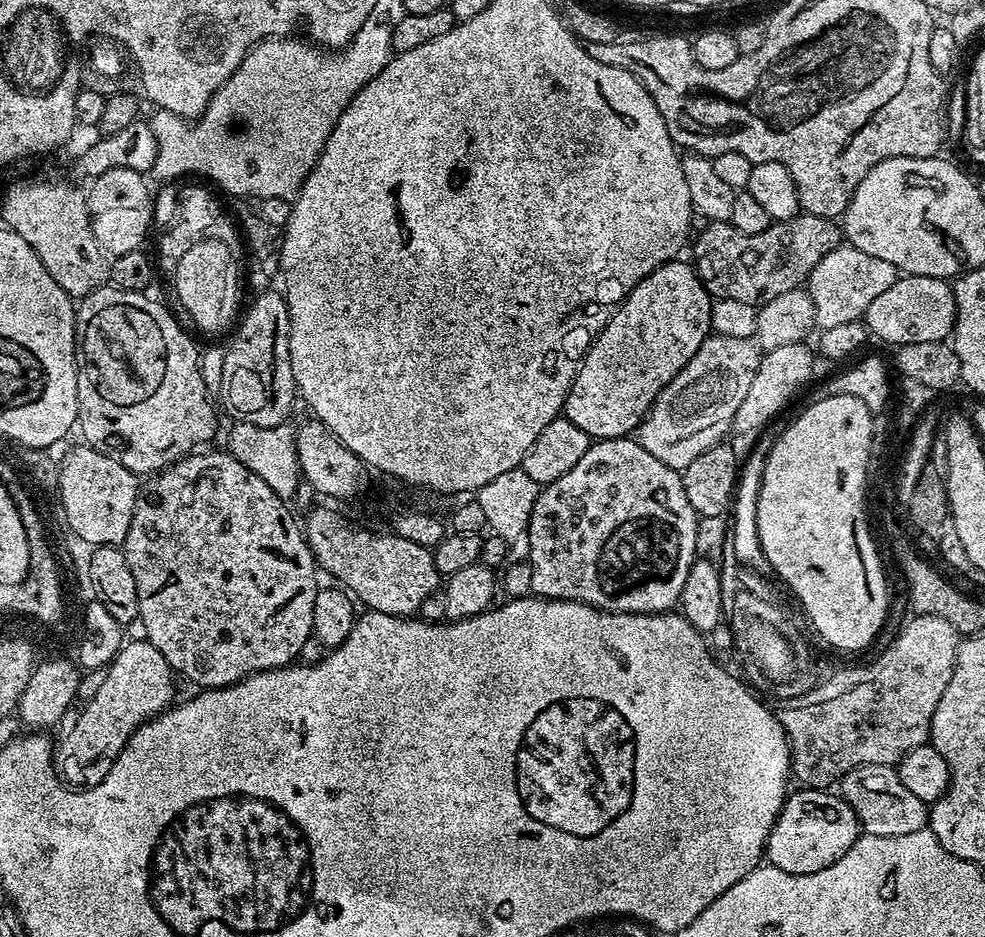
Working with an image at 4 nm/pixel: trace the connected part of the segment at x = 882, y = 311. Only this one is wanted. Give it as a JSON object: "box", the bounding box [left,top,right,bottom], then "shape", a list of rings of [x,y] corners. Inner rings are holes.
{"box":[862,274,956,346],"shape":[[[904,274],[896,279],[890,290],[878,294],[878,298],[870,302],[862,320],[873,337],[885,340],[891,346],[947,341],[956,324],[956,294],[948,280]]]}

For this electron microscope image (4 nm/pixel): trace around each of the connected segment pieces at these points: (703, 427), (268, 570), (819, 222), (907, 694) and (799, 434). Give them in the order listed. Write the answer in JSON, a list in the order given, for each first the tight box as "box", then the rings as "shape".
[{"box":[638,335,761,470],"shape":[[[708,335],[702,346],[698,346],[698,354],[694,354],[694,358],[690,358],[690,362],[686,362],[686,366],[682,366],[674,378],[670,378],[668,385],[658,393],[656,401],[648,409],[648,415],[641,420],[638,429],[640,445],[649,454],[654,454],[658,462],[683,470],[694,462],[694,458],[698,458],[698,454],[721,443],[727,437],[724,435],[732,432],[732,419],[734,414],[738,414],[739,404],[746,399],[750,382],[754,382],[754,374],[758,374],[761,355],[761,349],[751,339]]]},{"box":[122,450,318,689],"shape":[[[221,450],[221,452],[204,452],[201,456],[193,455],[192,464],[188,462],[177,462],[168,465],[162,472],[157,472],[151,477],[148,485],[141,487],[136,494],[136,505],[130,518],[130,528],[126,530],[126,536],[122,545],[122,551],[126,560],[126,566],[130,568],[130,574],[134,576],[134,586],[136,587],[136,614],[138,624],[144,627],[143,635],[152,643],[154,650],[166,658],[173,673],[185,676],[188,680],[200,684],[201,689],[225,688],[229,684],[236,684],[237,681],[251,676],[254,672],[269,672],[273,668],[285,667],[297,659],[296,656],[304,647],[308,640],[313,639],[312,623],[314,622],[314,598],[318,581],[316,572],[318,565],[312,550],[308,546],[308,538],[304,534],[301,521],[292,517],[293,509],[289,501],[283,500],[254,470],[242,466],[238,458],[234,458],[231,452]]]},{"box":[691,214,842,306],"shape":[[[801,214],[795,216],[793,220],[787,222],[774,222],[766,230],[762,230],[762,234],[742,234],[742,230],[738,230],[734,225],[727,222],[708,222],[703,225],[705,228],[701,230],[700,237],[691,245],[692,257],[691,263],[694,265],[698,278],[702,282],[702,286],[706,286],[708,295],[716,300],[730,299],[731,301],[746,302],[755,306],[770,302],[774,298],[778,298],[778,294],[786,294],[789,288],[799,288],[805,283],[810,274],[810,270],[814,270],[814,266],[818,266],[818,262],[826,254],[830,254],[830,250],[841,247],[842,244],[842,228],[835,219],[826,216],[809,216]]]},{"box":[778,615,962,789],"shape":[[[913,615],[900,625],[899,632],[891,637],[892,645],[881,654],[876,664],[874,678],[846,690],[839,698],[827,702],[793,703],[779,709],[778,719],[788,735],[790,772],[809,788],[827,789],[835,785],[850,770],[863,764],[898,765],[904,755],[915,747],[929,743],[932,719],[946,686],[950,686],[950,674],[954,674],[956,655],[962,636],[956,628],[937,616]]]},{"box":[756,395,890,648],"shape":[[[821,395],[820,400],[813,402],[809,408],[804,408],[791,421],[784,425],[784,432],[778,442],[770,450],[764,477],[760,483],[760,497],[756,507],[756,521],[758,522],[758,538],[762,542],[762,550],[770,562],[772,572],[780,575],[788,583],[788,588],[800,599],[804,612],[810,623],[816,627],[816,632],[832,648],[864,648],[876,635],[881,635],[884,621],[888,618],[890,599],[888,600],[888,580],[884,577],[882,553],[872,546],[872,540],[867,540],[868,528],[864,525],[864,507],[859,506],[859,498],[865,483],[864,460],[874,460],[874,450],[868,447],[868,439],[874,436],[872,420],[874,413],[868,409],[859,398],[849,396]]]}]

